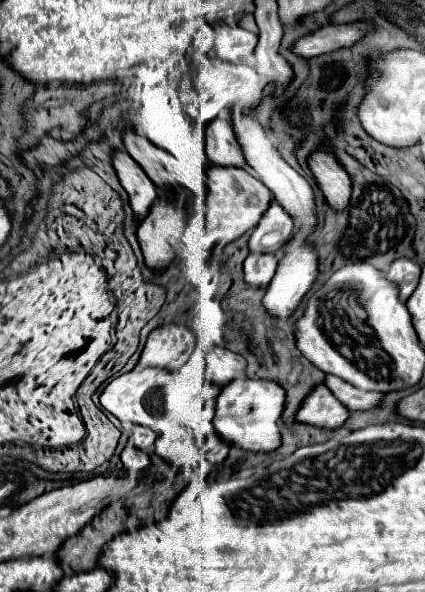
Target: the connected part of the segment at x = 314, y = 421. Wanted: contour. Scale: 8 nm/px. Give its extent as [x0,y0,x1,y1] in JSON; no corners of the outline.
[296,385,348,429]

